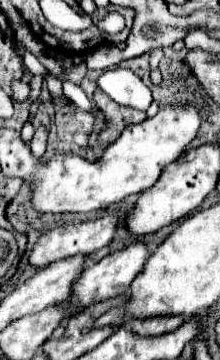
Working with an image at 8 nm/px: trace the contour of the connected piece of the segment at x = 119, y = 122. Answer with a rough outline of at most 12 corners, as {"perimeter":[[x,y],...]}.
{"perimeter":[[98,88],[94,102],[106,116],[98,134],[112,144],[127,124],[146,120],[146,112],[120,106]]}

